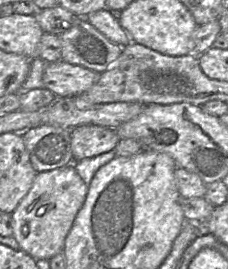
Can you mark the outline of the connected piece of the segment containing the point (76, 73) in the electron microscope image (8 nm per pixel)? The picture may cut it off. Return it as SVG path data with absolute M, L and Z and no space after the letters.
M58 61L47 63L43 83L57 98L76 97L91 88L100 75L83 66Z

